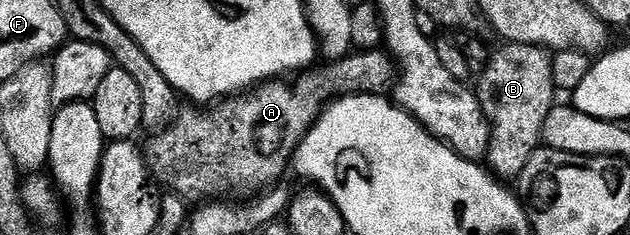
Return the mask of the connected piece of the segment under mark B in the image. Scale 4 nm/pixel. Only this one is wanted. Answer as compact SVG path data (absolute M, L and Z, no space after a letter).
M506 43L490 56L488 69L480 77L482 83L476 87L476 94L490 118L490 153L488 167L499 180L510 181L525 172L528 161L540 149L542 130L548 121L548 113L556 106L556 88L553 77L554 60L551 52L545 47L528 45L527 43Z

